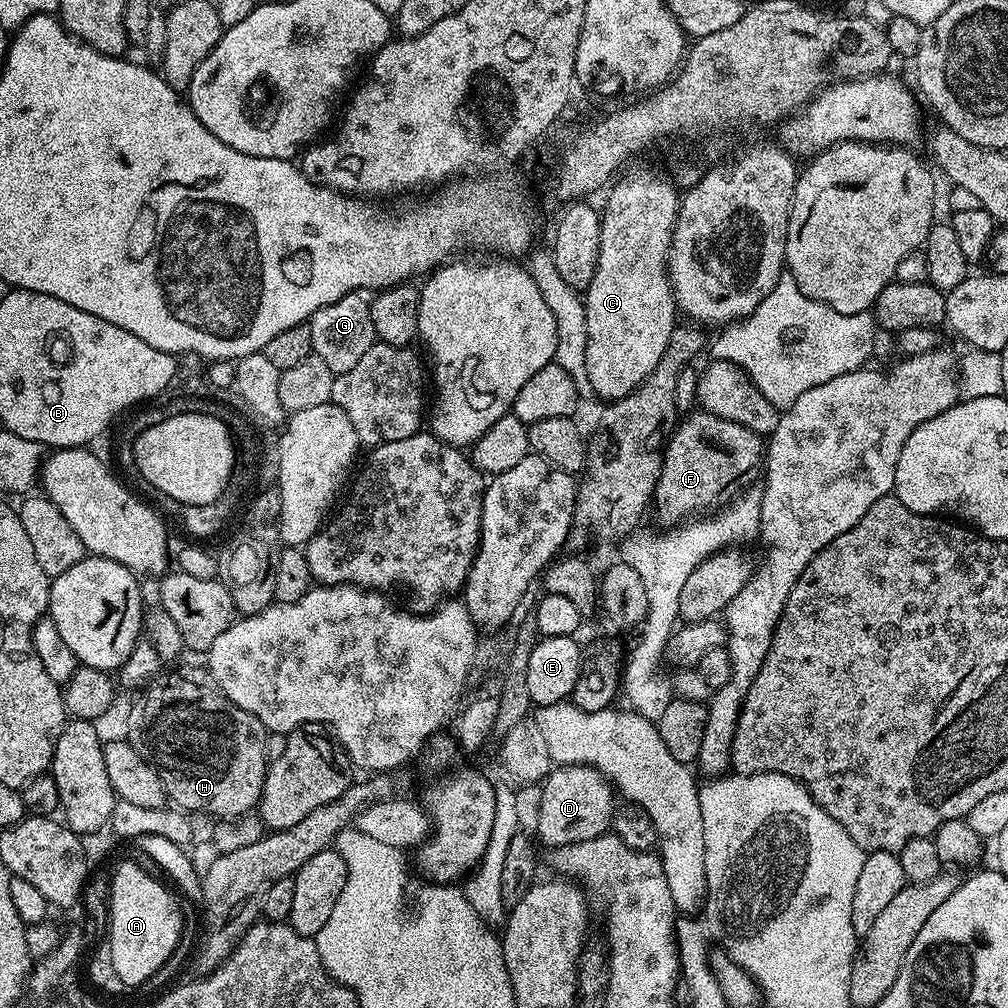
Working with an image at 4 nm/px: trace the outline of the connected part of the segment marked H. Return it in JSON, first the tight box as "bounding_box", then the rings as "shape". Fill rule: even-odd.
{"bounding_box":[128,667,270,818],"shape":[[[207,667],[167,672],[155,677],[139,693],[140,700],[133,702],[128,712],[128,744],[154,766],[169,801],[185,813],[209,812],[215,818],[240,818],[251,813],[248,811],[259,805],[270,763],[270,736],[264,724],[254,714],[242,710],[242,706],[230,702]]]}

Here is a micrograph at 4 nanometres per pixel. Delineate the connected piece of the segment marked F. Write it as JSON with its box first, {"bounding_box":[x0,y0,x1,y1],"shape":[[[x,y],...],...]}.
{"bounding_box":[654,410,766,526],"shape":[[[692,410],[670,432],[664,446],[664,461],[656,483],[654,510],[660,526],[676,526],[689,518],[704,518],[729,503],[741,491],[740,483],[763,465],[766,455],[765,437],[754,430],[703,410]]]}

